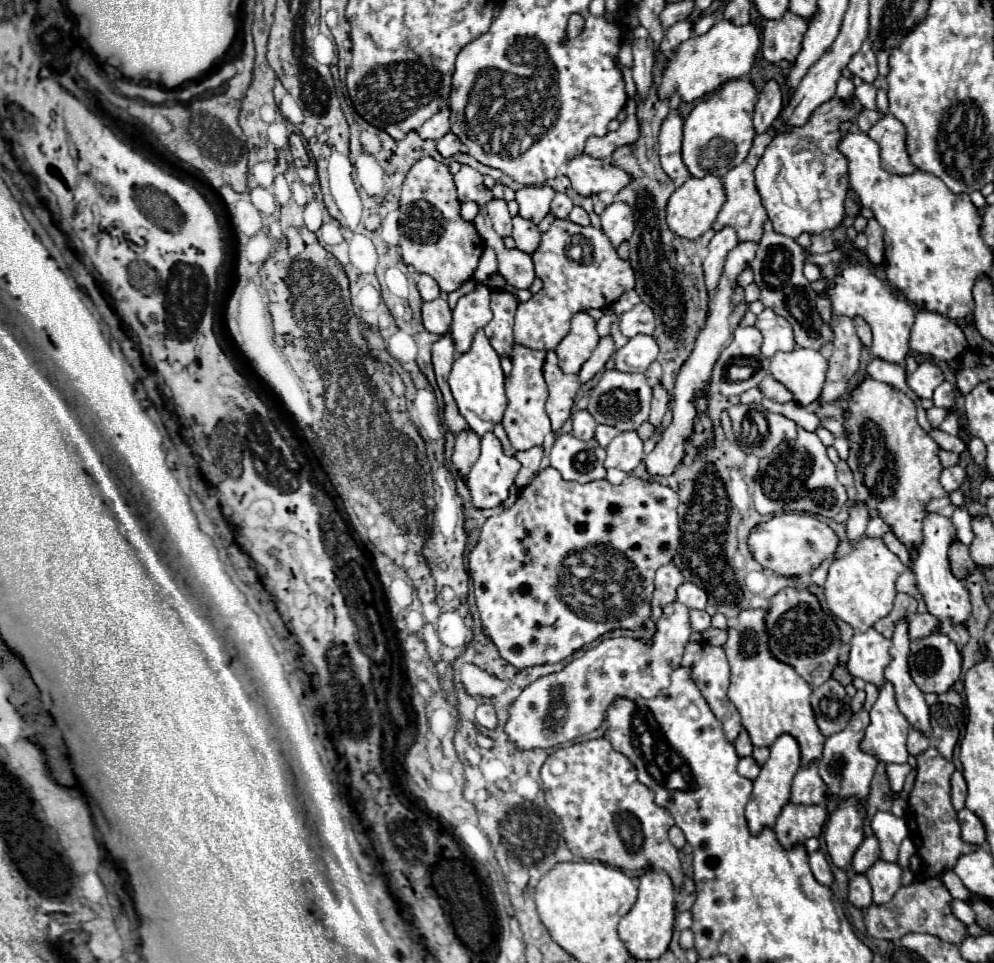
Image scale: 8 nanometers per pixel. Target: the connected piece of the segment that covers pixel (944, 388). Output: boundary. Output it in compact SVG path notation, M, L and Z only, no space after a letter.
M944 381L936 391L934 391L934 397L932 397L934 405L936 407L942 407L942 409L952 409L956 405L956 387L950 383L950 381Z

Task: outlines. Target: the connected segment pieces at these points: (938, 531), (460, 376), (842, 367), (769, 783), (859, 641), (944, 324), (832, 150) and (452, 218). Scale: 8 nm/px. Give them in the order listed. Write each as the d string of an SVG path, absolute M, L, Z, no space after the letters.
M928 513L926 519L924 519L922 533L924 533L922 545L918 549L916 561L912 563L912 569L914 569L916 581L918 581L918 591L922 593L922 599L928 605L928 613L938 617L940 631L950 633L952 631L952 625L950 625L952 621L954 623L966 623L966 619L970 617L970 593L966 589L964 579L958 579L950 571L950 559L948 559L950 545L956 541L956 531L954 531L954 525L948 517Z
M484 329L476 333L470 351L456 357L450 377L448 377L452 395L458 403L460 413L464 415L470 429L478 435L492 431L496 423L500 423L502 413L506 409L506 395L504 395L504 371L500 367L500 355L490 347L490 339L486 339Z
M842 315L842 319L836 321L832 331L834 331L834 351L828 361L828 373L826 373L826 383L822 389L820 403L836 401L844 393L846 381L856 373L860 365L862 343L856 335L854 321Z
M784 733L780 735L772 747L770 747L770 759L762 765L760 775L754 779L754 791L750 797L750 803L746 807L746 819L748 819L748 827L752 833L758 833L762 827L774 827L776 817L780 815L784 803L790 799L790 787L792 787L792 779L796 775L796 771L800 769L800 745L798 741Z
M874 627L864 633L856 633L850 641L850 657L848 657L848 671L854 677L860 677L876 687L886 683L884 671L890 665L890 639L878 633Z
M918 311L910 335L910 349L932 355L938 361L950 361L964 355L968 341L956 321L932 311Z
M852 97L850 101L830 99L812 113L810 121L804 127L794 129L792 133L774 135L754 171L754 177L756 189L762 197L768 217L774 223L776 233L794 239L802 233L814 237L822 235L824 231L832 231L842 223L844 201L850 185L846 155L838 151L838 139L846 135L846 131L842 131L840 127L844 121L852 121L854 125L862 109L864 107L856 97Z
M422 157L404 179L400 195L400 255L418 273L432 275L446 293L456 291L472 277L484 251L484 241L474 223L460 217L460 201L456 197L454 175L448 163L434 157Z

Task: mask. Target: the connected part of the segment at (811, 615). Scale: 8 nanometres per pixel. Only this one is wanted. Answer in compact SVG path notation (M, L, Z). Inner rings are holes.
M798 587L782 589L770 601L766 627L770 633L772 653L780 661L792 665L812 687L818 687L832 677L832 671L838 665L842 637L834 617L822 609L822 603L814 593Z

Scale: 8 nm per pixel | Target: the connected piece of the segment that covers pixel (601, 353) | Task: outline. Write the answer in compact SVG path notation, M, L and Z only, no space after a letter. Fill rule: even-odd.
M606 335L606 337L602 337L600 339L600 343L598 343L598 347L594 349L594 353L592 353L592 357L584 363L584 367L580 369L580 381L582 383L586 383L586 381L590 381L598 371L602 371L604 369L604 365L606 365L606 361L610 359L610 355L614 353L614 341L612 341L612 335Z

